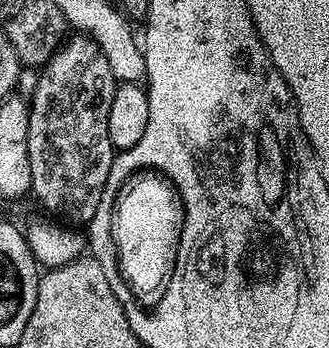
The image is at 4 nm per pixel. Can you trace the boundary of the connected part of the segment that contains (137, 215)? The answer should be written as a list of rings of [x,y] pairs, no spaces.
[[[135,166],[133,176],[129,176],[119,187],[115,194],[111,194],[111,211],[107,227],[103,229],[104,239],[111,242],[111,268],[118,271],[131,302],[134,303],[135,313],[142,314],[144,319],[150,317],[151,312],[162,305],[166,300],[170,284],[178,275],[179,261],[181,260],[181,236],[187,222],[186,197],[178,182],[172,175],[166,175],[161,168],[143,168]]]

